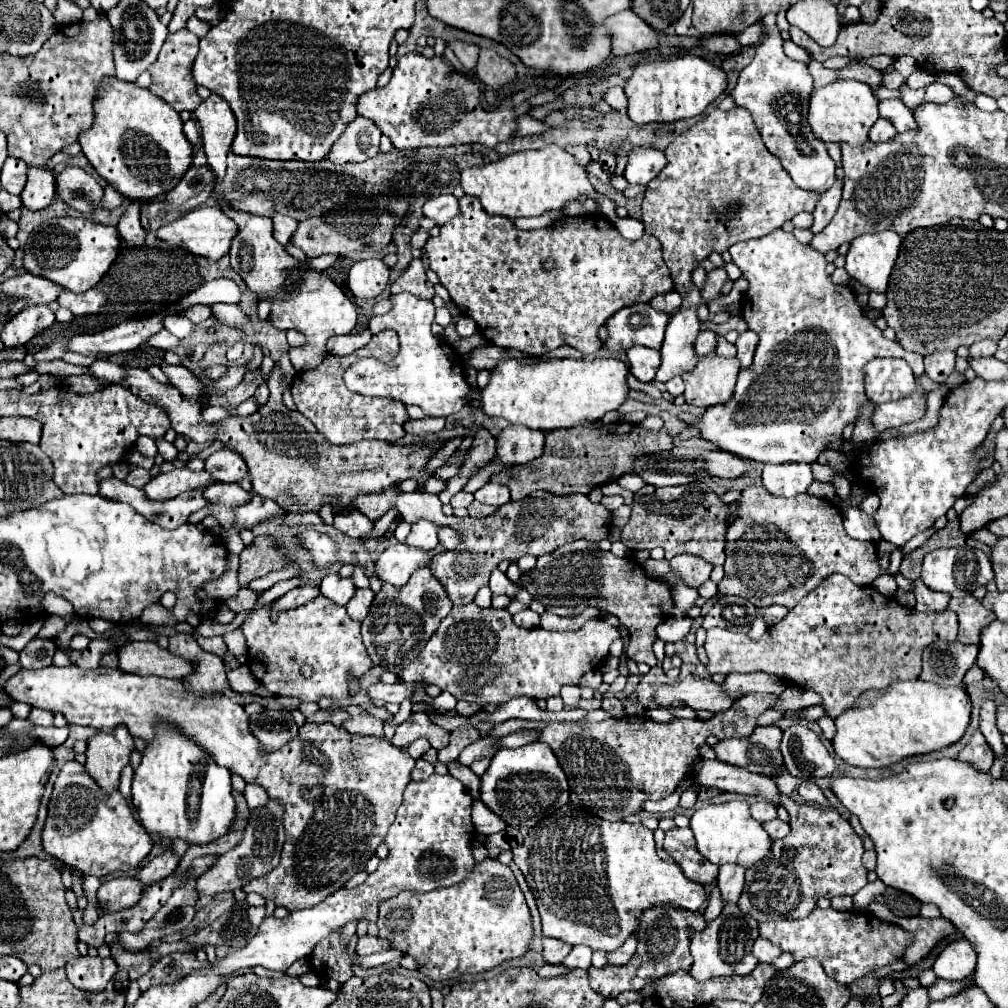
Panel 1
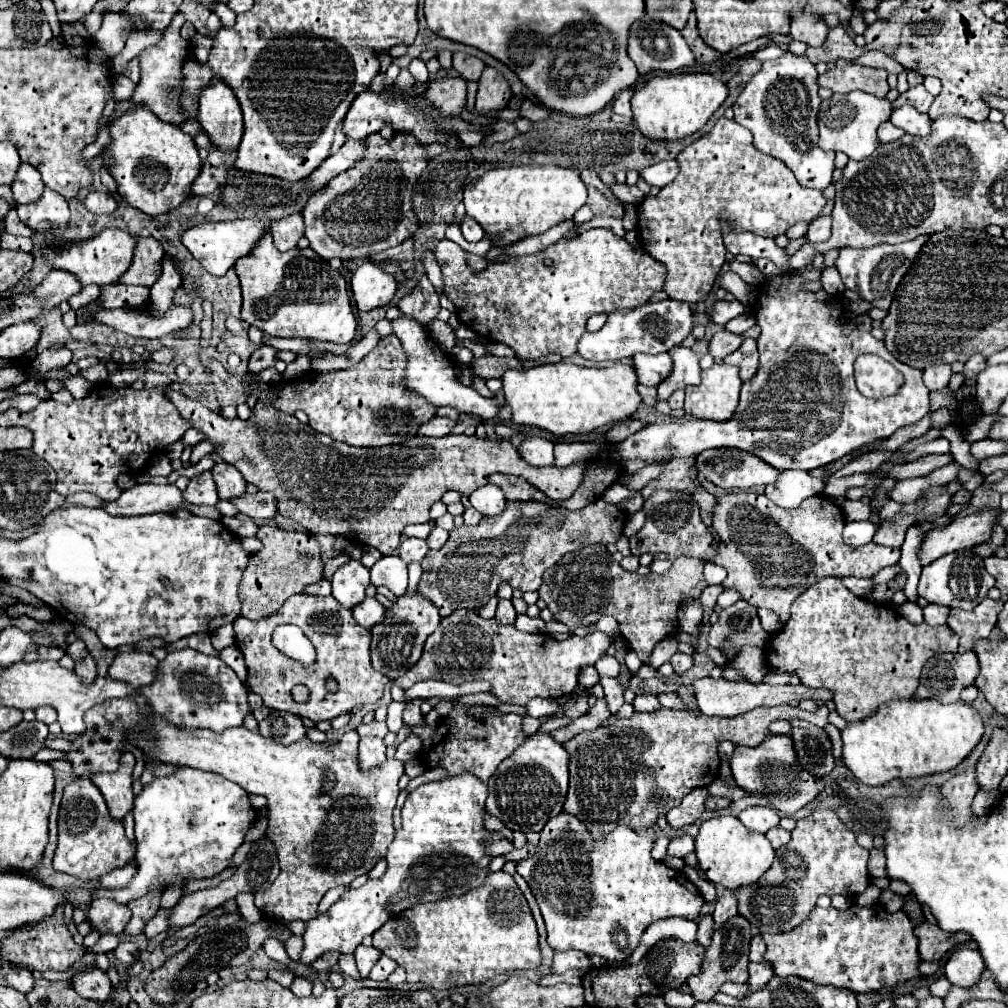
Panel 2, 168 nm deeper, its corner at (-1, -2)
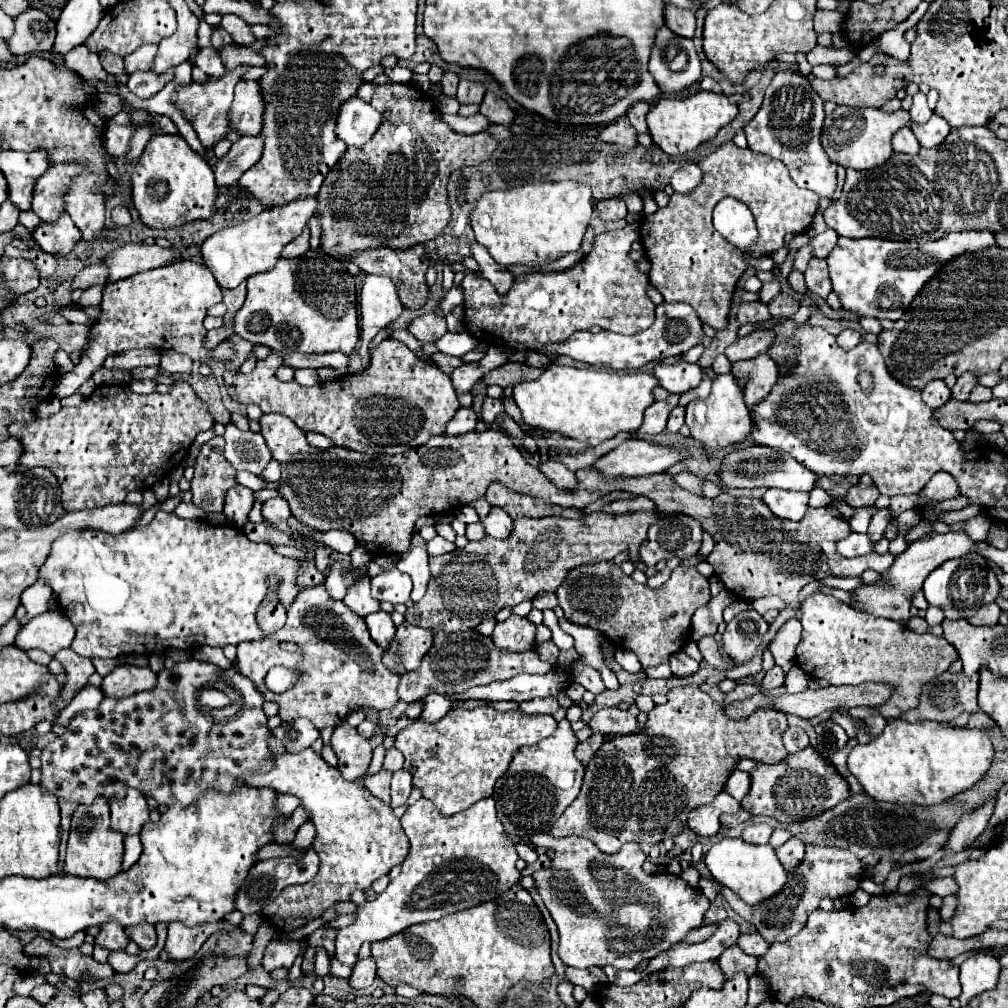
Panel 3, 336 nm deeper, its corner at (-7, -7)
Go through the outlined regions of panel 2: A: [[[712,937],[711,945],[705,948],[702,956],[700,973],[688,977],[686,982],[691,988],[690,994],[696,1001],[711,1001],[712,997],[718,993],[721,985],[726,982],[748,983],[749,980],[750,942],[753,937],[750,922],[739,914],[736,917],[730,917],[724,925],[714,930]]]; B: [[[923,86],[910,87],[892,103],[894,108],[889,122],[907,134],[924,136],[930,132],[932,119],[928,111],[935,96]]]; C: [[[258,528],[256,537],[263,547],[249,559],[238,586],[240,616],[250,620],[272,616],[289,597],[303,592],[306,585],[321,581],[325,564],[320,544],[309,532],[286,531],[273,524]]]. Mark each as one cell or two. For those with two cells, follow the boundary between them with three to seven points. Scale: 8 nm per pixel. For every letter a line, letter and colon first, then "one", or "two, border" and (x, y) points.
A: one
B: two, border (894, 108), (902, 103), (908, 103), (920, 112), (927, 114)
C: one

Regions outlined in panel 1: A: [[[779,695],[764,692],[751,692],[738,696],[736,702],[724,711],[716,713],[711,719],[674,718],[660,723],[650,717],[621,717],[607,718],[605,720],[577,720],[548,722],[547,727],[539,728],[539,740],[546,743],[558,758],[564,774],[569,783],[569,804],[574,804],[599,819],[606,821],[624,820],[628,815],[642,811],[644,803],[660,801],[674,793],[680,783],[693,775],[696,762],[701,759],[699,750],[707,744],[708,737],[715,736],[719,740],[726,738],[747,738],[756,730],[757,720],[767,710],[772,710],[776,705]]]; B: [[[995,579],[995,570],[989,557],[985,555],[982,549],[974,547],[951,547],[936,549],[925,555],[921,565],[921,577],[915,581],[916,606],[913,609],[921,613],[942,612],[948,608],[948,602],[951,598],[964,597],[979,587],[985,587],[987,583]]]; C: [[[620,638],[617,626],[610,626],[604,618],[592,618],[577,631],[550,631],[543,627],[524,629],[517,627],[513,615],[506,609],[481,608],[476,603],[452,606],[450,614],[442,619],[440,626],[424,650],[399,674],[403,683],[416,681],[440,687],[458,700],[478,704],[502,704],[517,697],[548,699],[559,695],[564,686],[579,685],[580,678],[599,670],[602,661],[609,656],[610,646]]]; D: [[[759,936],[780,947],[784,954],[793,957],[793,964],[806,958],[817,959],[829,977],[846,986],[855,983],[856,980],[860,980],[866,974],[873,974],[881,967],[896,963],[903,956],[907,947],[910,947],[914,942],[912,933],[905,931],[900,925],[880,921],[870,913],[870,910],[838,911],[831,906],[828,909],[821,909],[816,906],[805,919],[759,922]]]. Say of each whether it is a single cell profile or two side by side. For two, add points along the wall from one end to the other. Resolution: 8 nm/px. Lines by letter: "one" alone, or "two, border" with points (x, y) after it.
A: one
B: two, border (920, 578), (929, 589), (942, 591), (951, 597)
C: one
D: one

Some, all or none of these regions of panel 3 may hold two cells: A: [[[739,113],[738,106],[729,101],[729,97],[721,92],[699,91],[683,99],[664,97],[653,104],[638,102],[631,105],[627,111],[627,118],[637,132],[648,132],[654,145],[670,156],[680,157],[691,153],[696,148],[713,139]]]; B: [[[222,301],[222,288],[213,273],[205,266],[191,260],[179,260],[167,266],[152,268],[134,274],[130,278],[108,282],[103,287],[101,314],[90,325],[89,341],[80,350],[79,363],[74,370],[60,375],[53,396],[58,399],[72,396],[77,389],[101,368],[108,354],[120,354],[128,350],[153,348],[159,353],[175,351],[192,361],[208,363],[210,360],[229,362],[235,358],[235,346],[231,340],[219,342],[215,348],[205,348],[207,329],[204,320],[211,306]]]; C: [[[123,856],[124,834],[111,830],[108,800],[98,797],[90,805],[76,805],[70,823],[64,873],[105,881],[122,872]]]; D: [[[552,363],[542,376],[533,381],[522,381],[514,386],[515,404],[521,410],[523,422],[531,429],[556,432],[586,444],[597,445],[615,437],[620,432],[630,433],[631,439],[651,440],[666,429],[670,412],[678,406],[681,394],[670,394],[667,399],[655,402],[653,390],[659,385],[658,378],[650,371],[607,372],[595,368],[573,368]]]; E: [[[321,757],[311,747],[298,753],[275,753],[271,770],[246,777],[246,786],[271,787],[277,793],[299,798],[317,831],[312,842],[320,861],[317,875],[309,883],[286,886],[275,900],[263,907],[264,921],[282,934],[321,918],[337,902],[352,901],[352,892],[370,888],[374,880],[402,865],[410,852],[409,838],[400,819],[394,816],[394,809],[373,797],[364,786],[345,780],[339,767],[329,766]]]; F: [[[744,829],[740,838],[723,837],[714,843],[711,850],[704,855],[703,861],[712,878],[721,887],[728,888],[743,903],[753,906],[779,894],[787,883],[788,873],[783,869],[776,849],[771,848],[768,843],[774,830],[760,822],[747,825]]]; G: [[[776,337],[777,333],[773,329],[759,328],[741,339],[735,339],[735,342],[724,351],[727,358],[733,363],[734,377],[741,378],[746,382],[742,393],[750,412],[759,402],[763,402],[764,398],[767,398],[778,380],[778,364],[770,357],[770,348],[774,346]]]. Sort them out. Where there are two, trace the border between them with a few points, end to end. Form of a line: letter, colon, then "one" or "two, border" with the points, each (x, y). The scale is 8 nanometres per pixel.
A: two, border (652, 104), (645, 116), (648, 131)
B: one
C: one
D: two, border (654, 403), (651, 403), (644, 410), (641, 424), (629, 432)
E: one
F: two, border (739, 838), (746, 843), (767, 843)
G: two, border (769, 355), (756, 355), (751, 359), (743, 359), (733, 363)

